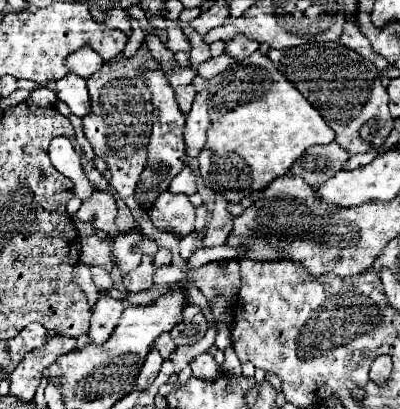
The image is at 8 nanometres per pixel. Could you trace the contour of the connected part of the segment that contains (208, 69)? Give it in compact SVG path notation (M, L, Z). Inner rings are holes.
M223 53L223 55L219 55L219 57L211 57L211 59L207 59L205 63L199 65L197 73L199 73L203 79L211 79L211 77L215 77L217 73L221 73L223 69L227 69L227 65L231 65L231 61L233 61L233 59L231 59L227 53Z

